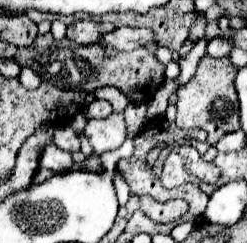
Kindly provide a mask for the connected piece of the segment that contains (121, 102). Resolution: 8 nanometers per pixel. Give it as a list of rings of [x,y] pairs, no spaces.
[[[101,87],[101,89],[95,89],[93,91],[95,97],[99,99],[107,99],[111,105],[113,105],[113,111],[123,111],[127,105],[129,105],[129,99],[115,87]]]

